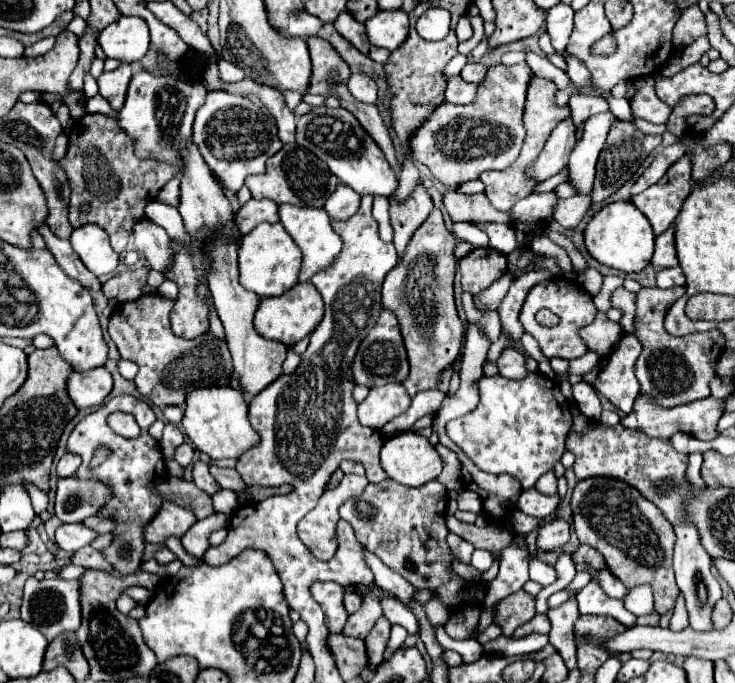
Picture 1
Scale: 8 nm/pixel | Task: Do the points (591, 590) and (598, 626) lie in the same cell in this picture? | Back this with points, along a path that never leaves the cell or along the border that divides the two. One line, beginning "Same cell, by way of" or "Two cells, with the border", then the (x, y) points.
Two cells, with the border (581, 614), (610, 616), (613, 617), (613, 620), (618, 620), (622, 625), (625, 625), (627, 628)

